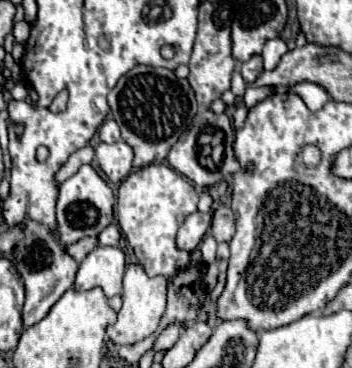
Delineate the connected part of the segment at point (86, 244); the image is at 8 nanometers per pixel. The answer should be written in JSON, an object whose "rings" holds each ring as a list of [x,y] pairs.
{"rings":[[[84,238],[84,240],[78,240],[76,244],[70,244],[66,248],[66,252],[76,260],[76,262],[82,262],[82,258],[96,248],[96,240],[94,238]]]}

